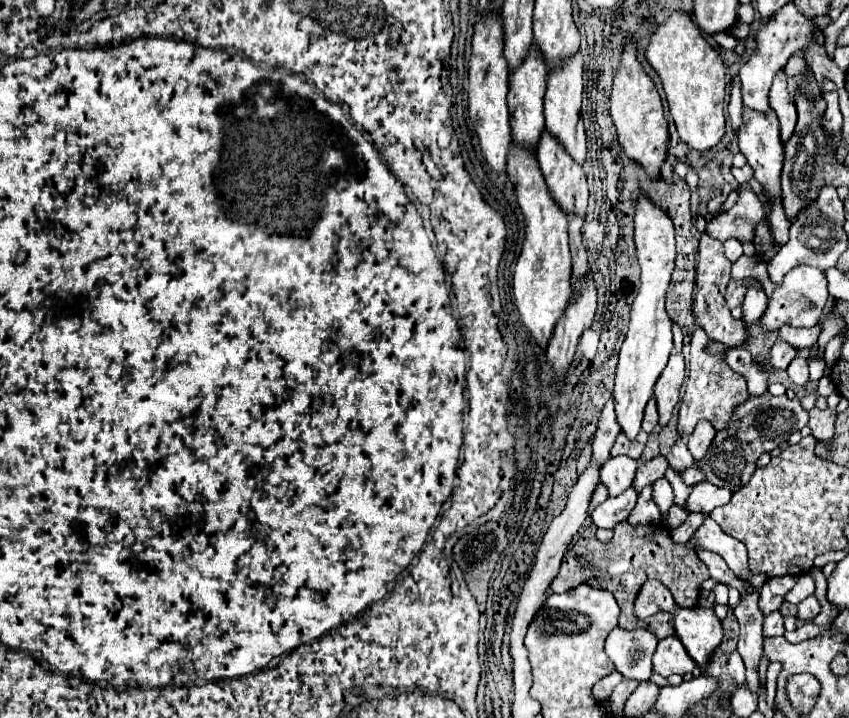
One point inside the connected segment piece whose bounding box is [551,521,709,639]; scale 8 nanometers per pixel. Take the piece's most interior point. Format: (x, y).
(635, 554)

